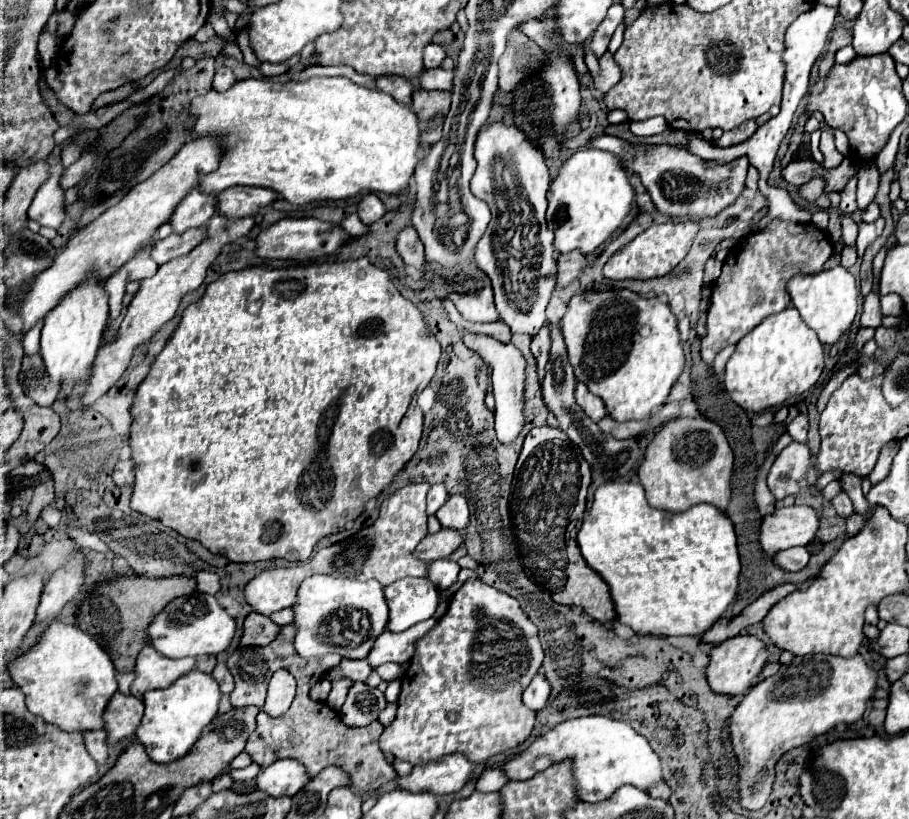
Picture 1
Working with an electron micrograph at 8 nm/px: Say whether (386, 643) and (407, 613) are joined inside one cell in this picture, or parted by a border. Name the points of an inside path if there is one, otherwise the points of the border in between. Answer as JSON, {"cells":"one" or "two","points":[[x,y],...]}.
{"cells":"two","points":[[387,629],[396,633],[403,632],[403,630],[408,630],[419,622],[424,622],[434,617]]}

